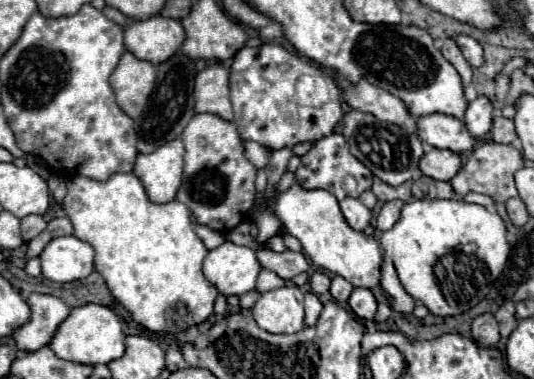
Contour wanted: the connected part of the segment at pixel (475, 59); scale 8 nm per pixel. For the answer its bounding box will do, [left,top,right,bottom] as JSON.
[455,35,485,69]

